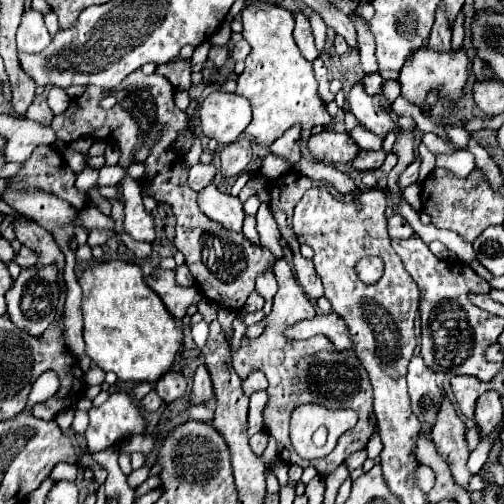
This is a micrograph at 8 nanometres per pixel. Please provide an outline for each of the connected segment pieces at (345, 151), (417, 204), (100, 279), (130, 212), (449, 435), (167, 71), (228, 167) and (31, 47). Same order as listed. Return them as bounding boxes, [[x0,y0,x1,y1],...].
[[308,130,360,166],[403,183,422,212],[78,260,184,384],[123,177,154,242],[432,390,470,488],[156,60,192,90],[220,138,252,178],[16,8,52,54]]

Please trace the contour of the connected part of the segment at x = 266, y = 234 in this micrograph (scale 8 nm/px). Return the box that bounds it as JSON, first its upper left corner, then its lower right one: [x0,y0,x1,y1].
[256,204,284,260]

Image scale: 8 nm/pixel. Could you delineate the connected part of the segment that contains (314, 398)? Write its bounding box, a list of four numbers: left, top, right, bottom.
[231,286,374,476]

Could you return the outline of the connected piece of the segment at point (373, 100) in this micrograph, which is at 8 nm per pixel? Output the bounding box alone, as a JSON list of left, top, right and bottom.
[348,84,396,140]

